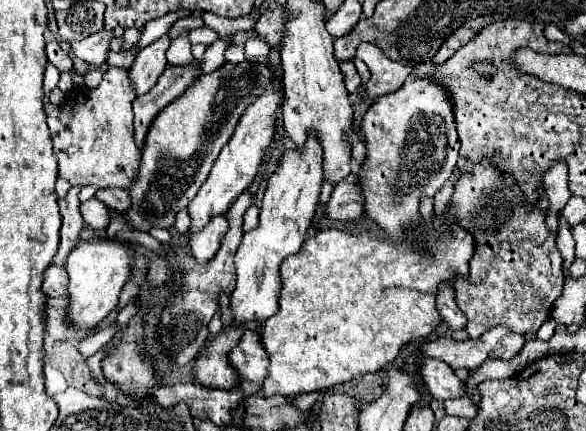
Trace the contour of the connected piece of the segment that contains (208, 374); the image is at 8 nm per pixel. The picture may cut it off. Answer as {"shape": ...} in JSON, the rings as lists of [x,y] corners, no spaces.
{"shape":[[[228,326],[222,334],[210,340],[206,354],[198,358],[194,364],[194,378],[198,380],[198,384],[208,388],[222,388],[222,390],[236,388],[240,380],[238,374],[228,364],[228,352],[230,348],[236,346],[236,342],[240,342],[240,338],[242,338],[242,330]]]}

